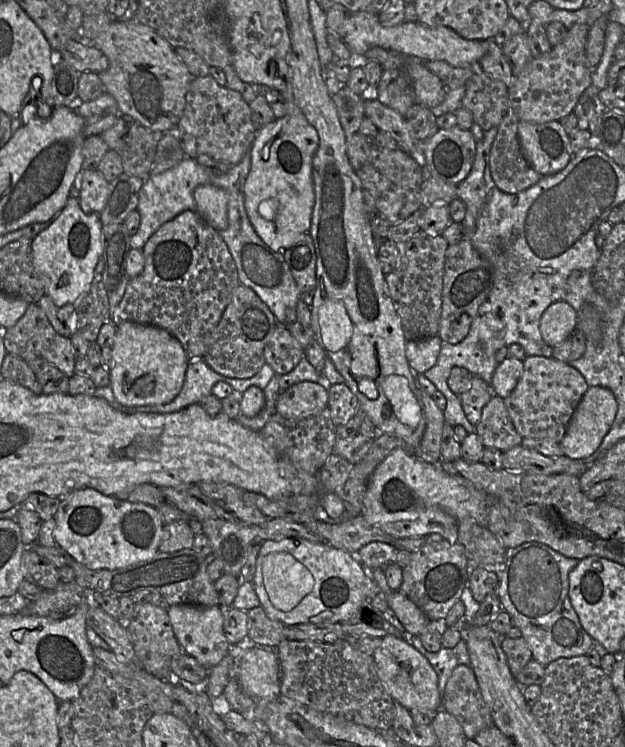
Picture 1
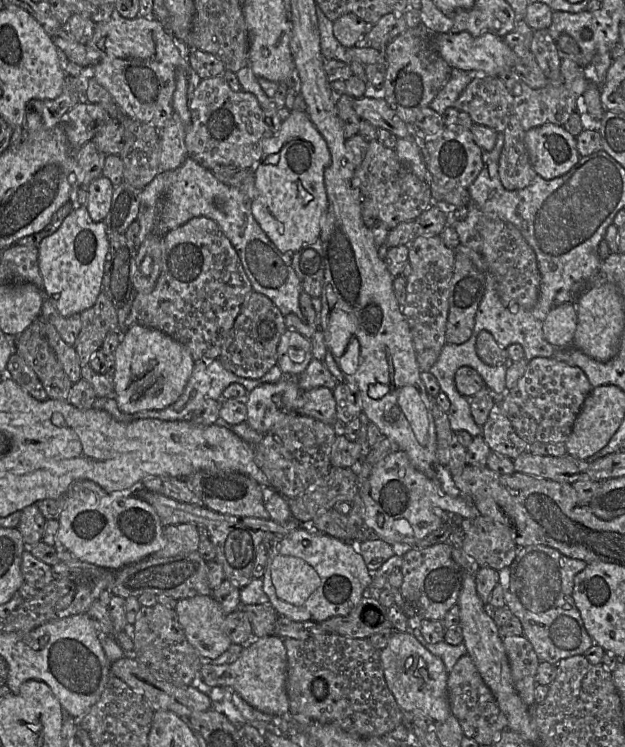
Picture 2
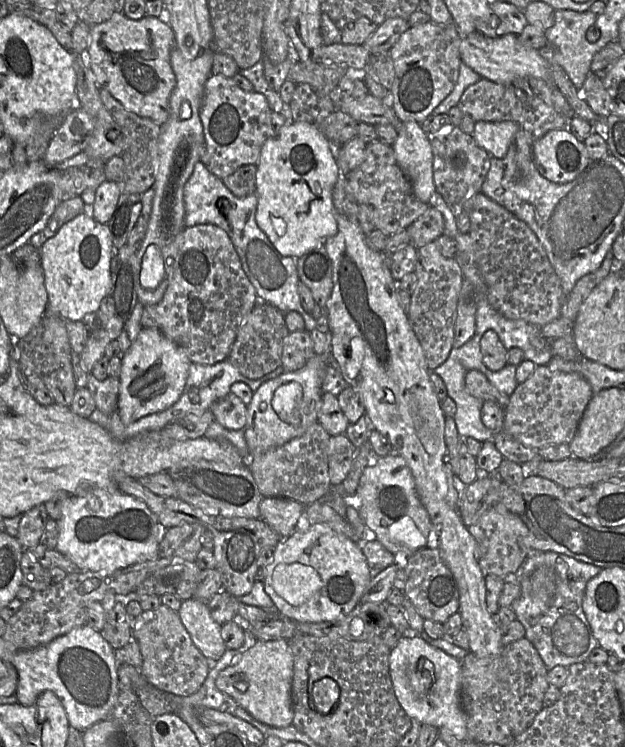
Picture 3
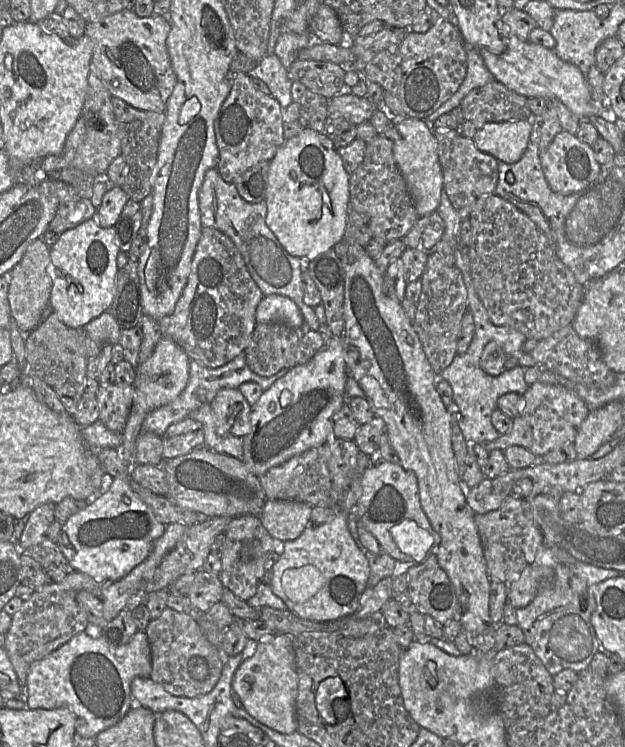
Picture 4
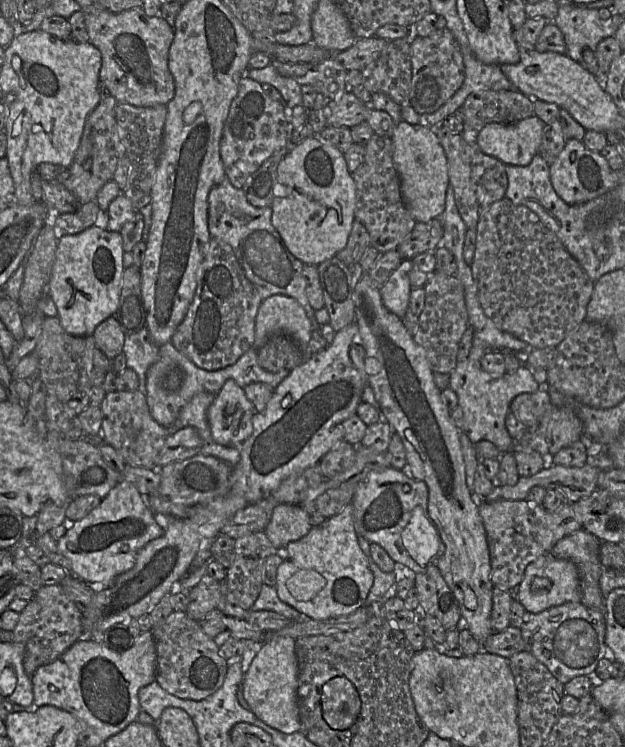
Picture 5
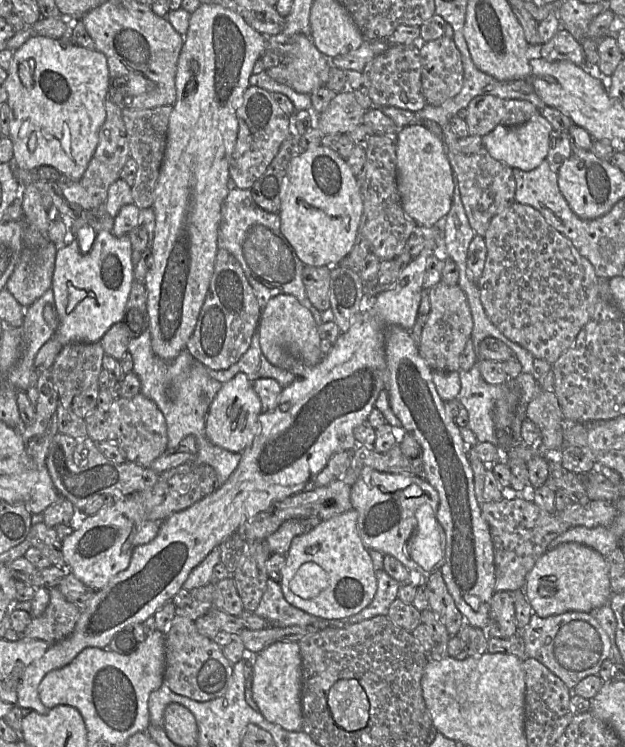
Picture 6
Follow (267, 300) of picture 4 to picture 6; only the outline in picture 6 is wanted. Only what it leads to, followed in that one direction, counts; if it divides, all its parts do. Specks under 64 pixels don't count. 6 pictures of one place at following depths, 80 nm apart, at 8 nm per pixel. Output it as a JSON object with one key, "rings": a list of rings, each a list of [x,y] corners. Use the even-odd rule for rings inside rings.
{"rings":[[[278,295],[268,301],[258,321],[258,332],[260,347],[267,360],[296,376],[315,366],[323,358],[319,327],[311,312],[292,295]]]}

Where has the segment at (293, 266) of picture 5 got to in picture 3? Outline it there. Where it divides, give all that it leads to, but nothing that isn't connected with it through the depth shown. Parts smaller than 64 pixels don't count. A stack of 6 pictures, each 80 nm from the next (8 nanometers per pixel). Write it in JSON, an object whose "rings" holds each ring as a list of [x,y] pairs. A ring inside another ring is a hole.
{"rings":[[[203,164],[200,179],[188,193],[188,226],[213,224],[229,236],[241,261],[242,268],[255,288],[257,297],[278,308],[284,314],[294,311],[303,317],[305,330],[310,332],[317,326],[313,316],[306,312],[300,301],[298,284],[300,282],[296,260],[298,257],[283,256],[271,243],[255,220],[258,199],[257,194],[237,197],[223,184],[222,180],[212,174]]]}

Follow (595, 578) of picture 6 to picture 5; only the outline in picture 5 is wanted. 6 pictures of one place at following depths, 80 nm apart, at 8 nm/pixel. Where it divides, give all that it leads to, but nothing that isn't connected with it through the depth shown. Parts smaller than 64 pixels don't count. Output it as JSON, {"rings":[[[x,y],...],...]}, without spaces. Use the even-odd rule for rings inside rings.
{"rings":[[[546,553],[529,564],[522,582],[511,591],[514,599],[531,613],[540,613],[567,602],[581,602],[582,599],[580,576],[576,565],[572,561],[556,558],[551,553]]]}

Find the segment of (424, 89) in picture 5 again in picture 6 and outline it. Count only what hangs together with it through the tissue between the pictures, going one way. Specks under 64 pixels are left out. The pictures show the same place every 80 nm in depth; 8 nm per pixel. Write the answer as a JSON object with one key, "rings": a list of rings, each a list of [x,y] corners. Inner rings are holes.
{"rings":[[[443,36],[420,46],[422,93],[427,105],[440,106],[463,87],[461,54],[453,39]]]}

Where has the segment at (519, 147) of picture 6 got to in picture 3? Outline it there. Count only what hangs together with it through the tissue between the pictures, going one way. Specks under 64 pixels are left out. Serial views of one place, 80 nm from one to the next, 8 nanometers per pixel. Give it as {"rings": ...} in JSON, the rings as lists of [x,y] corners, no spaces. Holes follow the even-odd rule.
{"rings":[[[515,121],[475,122],[472,137],[480,148],[492,157],[504,158],[514,144],[519,125]]]}

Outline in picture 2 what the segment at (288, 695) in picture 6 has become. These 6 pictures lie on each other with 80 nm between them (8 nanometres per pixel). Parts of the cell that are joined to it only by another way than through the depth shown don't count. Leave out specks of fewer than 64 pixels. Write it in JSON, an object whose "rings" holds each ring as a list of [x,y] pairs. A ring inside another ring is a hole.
{"rings":[[[266,636],[243,648],[234,662],[227,665],[212,665],[202,659],[200,679],[210,687],[226,687],[236,692],[244,701],[257,710],[272,715],[289,714],[289,699],[286,690],[287,652],[283,639]]]}

